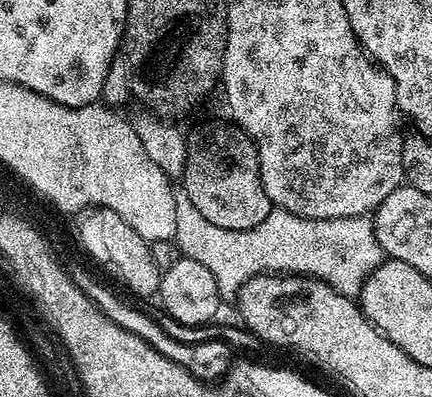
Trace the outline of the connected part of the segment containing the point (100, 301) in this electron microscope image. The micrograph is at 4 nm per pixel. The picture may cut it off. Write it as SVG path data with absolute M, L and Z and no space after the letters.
M70 266L68 273L75 281L75 285L79 285L79 289L83 289L83 293L87 293L92 303L107 317L111 317L111 321L115 321L115 325L135 333L140 339L147 341L147 345L151 345L156 351L163 353L163 357L183 365L183 369L187 369L196 379L209 381L212 380L212 375L224 376L230 368L231 359L225 356L225 347L219 340L209 339L206 343L180 343L179 340L172 339L159 324L152 323L143 312L136 311L133 307L128 307L119 296L112 295L103 284L93 283L92 277L83 268Z

